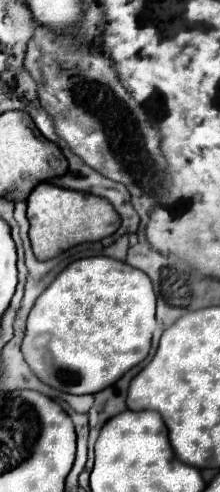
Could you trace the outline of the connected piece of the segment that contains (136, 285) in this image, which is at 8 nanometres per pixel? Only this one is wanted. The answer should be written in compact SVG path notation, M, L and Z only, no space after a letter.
M110 257L70 263L36 299L28 315L22 353L46 385L72 393L98 393L148 357L156 329L156 293L150 277Z

